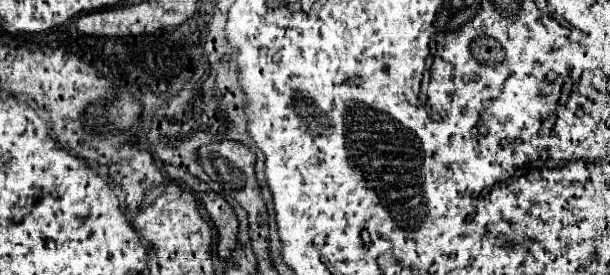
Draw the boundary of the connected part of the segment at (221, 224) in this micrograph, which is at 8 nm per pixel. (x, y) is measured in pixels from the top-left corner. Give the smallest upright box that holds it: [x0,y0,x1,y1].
[205,193,237,259]

